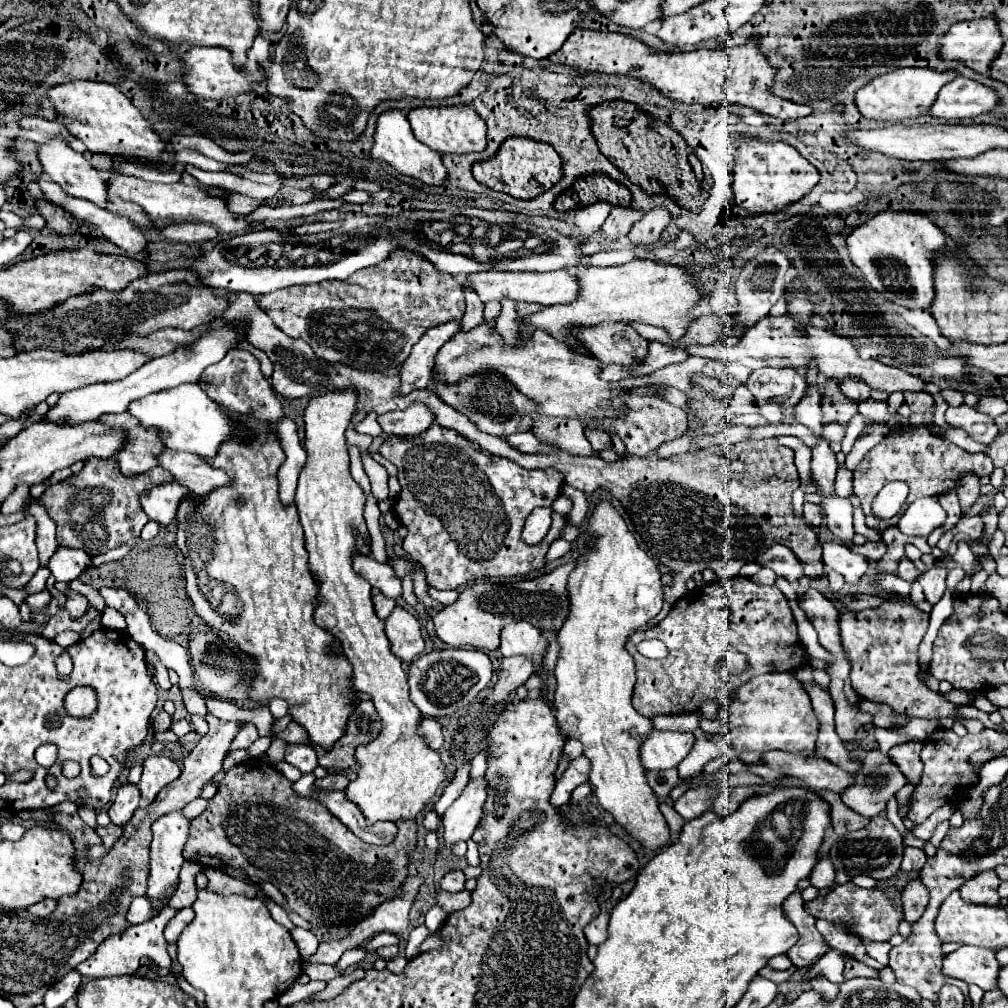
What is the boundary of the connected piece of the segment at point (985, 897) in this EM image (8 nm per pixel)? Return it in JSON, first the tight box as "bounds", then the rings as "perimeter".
{"bounds":[960,870,1000,906],"perimeter":[[[988,870],[988,872],[978,874],[976,878],[970,878],[968,882],[964,882],[964,886],[960,886],[960,894],[966,902],[972,902],[972,904],[998,906],[998,902],[1000,902],[998,886],[1000,886],[998,876],[992,870]]]}

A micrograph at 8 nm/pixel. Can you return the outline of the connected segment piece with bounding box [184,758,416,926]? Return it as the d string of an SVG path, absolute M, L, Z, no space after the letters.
M248 760L236 764L226 772L220 792L212 798L210 806L192 822L190 838L184 846L184 858L202 862L202 866L242 868L254 882L268 880L288 898L288 908L298 912L312 924L350 924L366 918L376 906L398 896L406 878L408 854L416 846L416 822L398 821L398 836L388 846L370 846L356 838L338 818L334 818L320 802L300 798L290 790L286 780L274 766L262 760Z

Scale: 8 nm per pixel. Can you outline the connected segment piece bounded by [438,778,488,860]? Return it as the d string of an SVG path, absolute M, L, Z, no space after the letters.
M486 778L470 780L462 796L444 812L442 816L444 842L438 852L444 860L452 860L452 846L458 840L468 840L476 830L482 816L482 804L486 800L486 786L488 786Z

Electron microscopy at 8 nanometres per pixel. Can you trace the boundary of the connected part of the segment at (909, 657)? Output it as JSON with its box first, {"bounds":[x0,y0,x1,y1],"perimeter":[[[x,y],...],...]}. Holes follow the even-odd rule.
{"bounds":[838,598,960,718],"perimeter":[[[900,598],[900,600],[890,600],[878,608],[868,608],[862,612],[844,612],[840,614],[838,620],[838,628],[840,628],[840,638],[842,638],[842,650],[850,660],[850,680],[852,680],[852,688],[866,700],[872,702],[880,702],[880,704],[888,704],[896,714],[908,714],[908,716],[916,716],[916,718],[944,718],[944,716],[954,716],[960,718],[954,712],[954,704],[950,704],[948,700],[944,700],[938,692],[932,692],[928,686],[924,686],[918,680],[918,672],[920,672],[920,664],[918,664],[918,644],[922,642],[926,628],[928,628],[928,612],[918,610],[908,598]],[[872,620],[884,620],[884,634],[880,628],[876,628],[878,624]]]}

